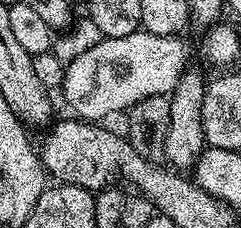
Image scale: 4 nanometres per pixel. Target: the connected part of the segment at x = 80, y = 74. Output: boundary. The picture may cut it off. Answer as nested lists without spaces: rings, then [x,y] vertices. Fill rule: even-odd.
[[[144,30],[123,38],[104,37],[99,43],[84,47],[83,52],[68,61],[61,94],[74,111],[72,113],[87,122],[124,113],[145,97],[170,95],[189,66],[189,48],[184,40]]]

